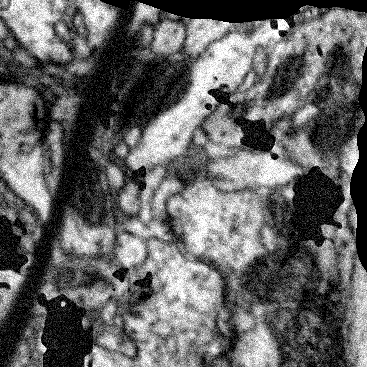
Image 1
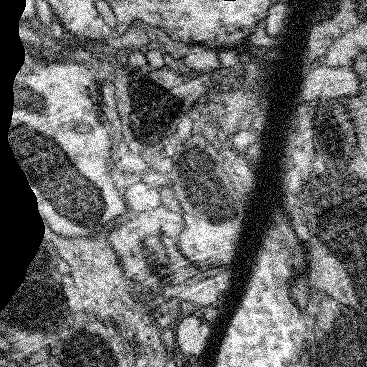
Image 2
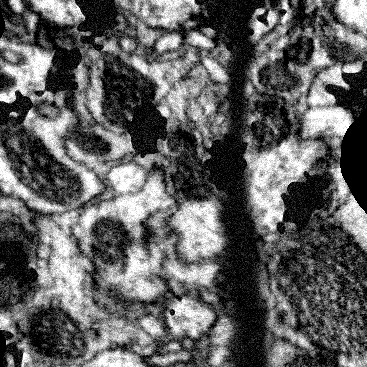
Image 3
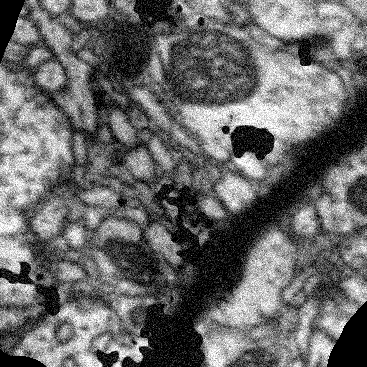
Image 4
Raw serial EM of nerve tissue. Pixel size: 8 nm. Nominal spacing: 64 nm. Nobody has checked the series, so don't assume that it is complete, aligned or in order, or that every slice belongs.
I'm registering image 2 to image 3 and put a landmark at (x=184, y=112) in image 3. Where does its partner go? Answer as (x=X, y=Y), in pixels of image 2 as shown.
(x=199, y=131)

